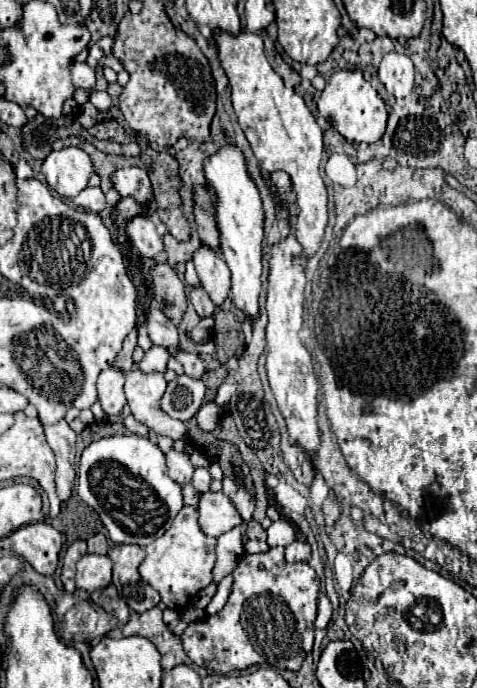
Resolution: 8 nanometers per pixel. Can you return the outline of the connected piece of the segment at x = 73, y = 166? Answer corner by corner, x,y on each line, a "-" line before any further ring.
63,148
57,152
53,150
45,158
41,174
51,190
55,190
61,198
73,200
81,190
85,190
87,180
93,174
93,164
83,150

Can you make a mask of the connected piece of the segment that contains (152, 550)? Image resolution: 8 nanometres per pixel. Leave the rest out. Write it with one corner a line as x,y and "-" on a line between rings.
185,506
173,526
145,548
145,560
139,564
139,574
153,590
159,592
161,602
171,610
183,610
197,600
197,594
211,584
211,570
215,566
215,538
201,532
197,524
197,508

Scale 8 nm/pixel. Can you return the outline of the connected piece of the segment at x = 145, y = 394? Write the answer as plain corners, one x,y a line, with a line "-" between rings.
133,368
125,372
125,396
131,406
131,414
149,426
155,434
171,436
173,440
185,438
185,424
173,426
173,420
159,410
159,400
165,392
167,380
163,374
153,372
141,372
139,368

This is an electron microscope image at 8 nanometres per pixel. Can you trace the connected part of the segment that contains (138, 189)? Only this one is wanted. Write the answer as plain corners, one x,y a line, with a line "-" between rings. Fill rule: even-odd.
137,166
117,168
111,180
113,180
113,188
121,196
133,196
137,202
147,202
153,198
151,182
143,168
137,168

